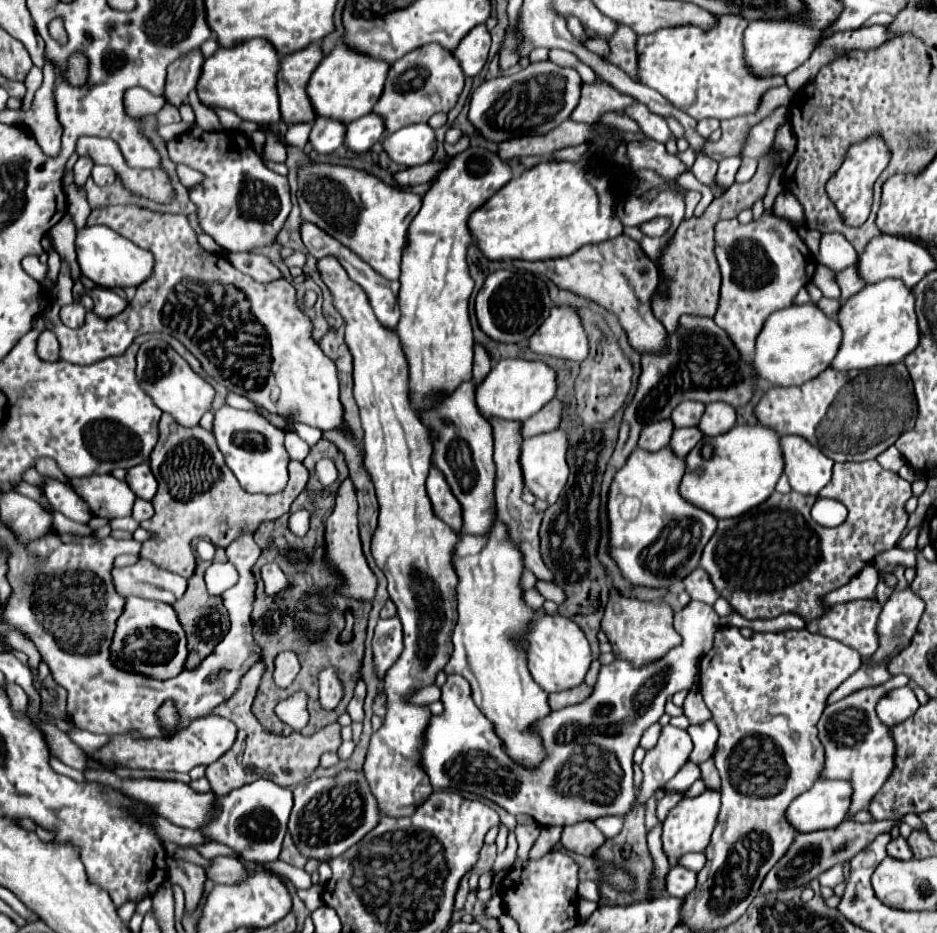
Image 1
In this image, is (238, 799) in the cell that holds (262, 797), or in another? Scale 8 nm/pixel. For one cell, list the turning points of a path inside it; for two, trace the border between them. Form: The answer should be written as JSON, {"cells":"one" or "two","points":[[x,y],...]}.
{"cells":"one","points":[[248,794]]}

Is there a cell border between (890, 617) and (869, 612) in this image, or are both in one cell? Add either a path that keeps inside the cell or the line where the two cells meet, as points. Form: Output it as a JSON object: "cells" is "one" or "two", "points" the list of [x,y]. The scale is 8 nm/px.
{"cells":"two","points":[[874,655],[874,653],[879,649],[880,636],[878,635],[877,626],[879,616],[881,615],[883,609],[883,605]]}

